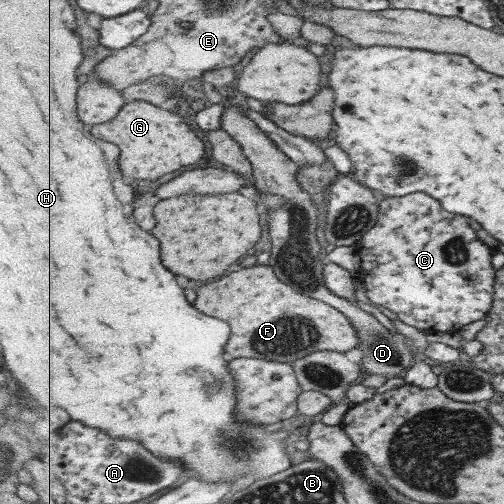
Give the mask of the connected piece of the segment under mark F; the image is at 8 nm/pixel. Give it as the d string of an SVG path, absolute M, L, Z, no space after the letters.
M251 266L243 268L239 272L233 272L225 276L219 282L211 282L199 290L199 300L195 302L195 308L201 312L207 312L209 316L219 316L221 320L227 320L233 326L231 344L227 344L227 352L235 358L243 356L255 356L261 360L273 360L281 363L293 363L296 360L311 356L317 352L335 351L347 352L359 345L359 332L351 324L346 313L338 308L328 305L322 300L305 296L295 292L291 286L283 284L279 280L274 268L271 266Z

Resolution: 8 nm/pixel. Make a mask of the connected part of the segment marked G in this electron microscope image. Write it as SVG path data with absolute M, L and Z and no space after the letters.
M146 101L127 103L115 120L92 126L91 132L101 140L119 144L123 174L141 180L159 180L183 166L197 164L205 154L203 140L189 128L189 124L185 124L181 115Z

